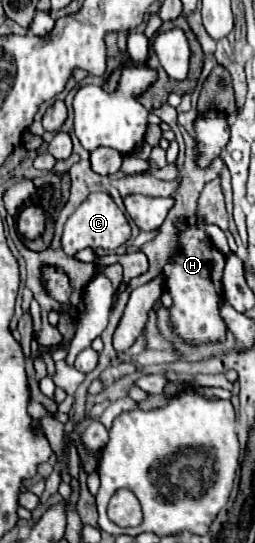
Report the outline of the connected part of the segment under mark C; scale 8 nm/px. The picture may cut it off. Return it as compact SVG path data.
M92 193L66 221L64 233L62 233L62 249L66 255L76 255L78 251L86 247L102 247L102 249L116 249L124 245L130 237L130 225L126 215L116 207L112 197L108 193Z

